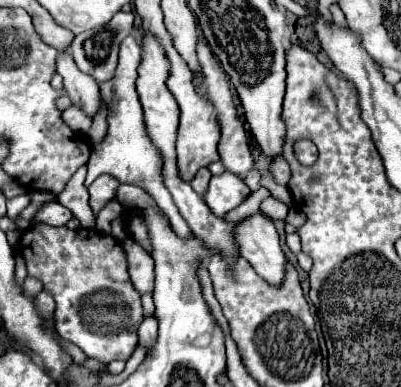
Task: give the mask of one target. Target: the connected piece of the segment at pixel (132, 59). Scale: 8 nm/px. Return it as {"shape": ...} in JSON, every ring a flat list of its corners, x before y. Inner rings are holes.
{"shape":[[129,35,121,43,119,65,117,65,115,77,109,83,99,83,101,99,105,99,105,103,109,103,107,135,105,135,105,139,101,143,91,145,89,171,87,171,87,177,85,177,85,187,89,187,103,173,109,173,109,175,117,177,121,183,139,185,139,187,143,187,155,199,155,203,161,207,161,211,169,217,169,221,171,221,171,225,173,225,173,229,175,229,175,233,179,237,193,237,189,233,189,225,185,223,185,219,177,211,177,207,175,207,175,203,171,199,171,193,163,185,163,177,161,177,161,155,151,145,151,141,149,141,149,137,145,133,143,111,141,111,141,103,137,99,137,89,135,89,139,63,141,63,141,47]]}

